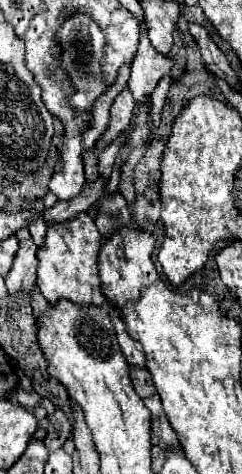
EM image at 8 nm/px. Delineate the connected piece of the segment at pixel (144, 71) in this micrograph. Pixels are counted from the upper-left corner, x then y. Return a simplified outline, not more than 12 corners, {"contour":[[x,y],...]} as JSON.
{"contour":[[147,39],[139,51],[127,81],[139,103],[153,91],[159,79],[173,67],[171,59],[157,53]]}

